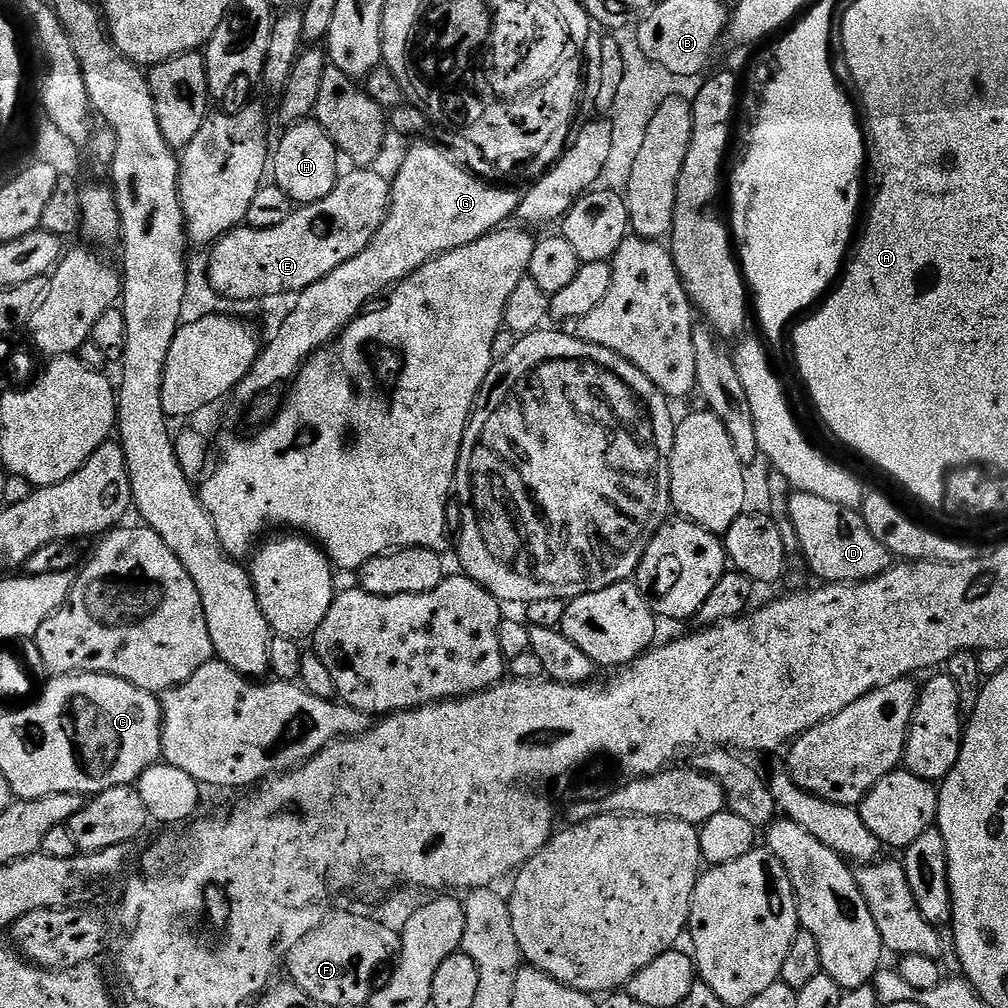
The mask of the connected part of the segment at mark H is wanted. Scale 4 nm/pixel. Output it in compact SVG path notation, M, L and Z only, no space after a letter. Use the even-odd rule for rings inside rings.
M314 118L300 120L285 132L288 133L281 138L277 148L275 145L274 155L270 160L271 175L276 175L273 176L274 183L292 199L293 205L296 206L313 204L326 198L326 194L334 190L336 181L342 175L342 168L336 165L336 156L338 157L336 143Z

